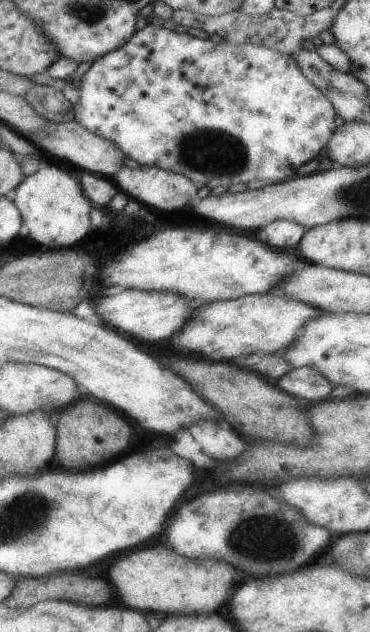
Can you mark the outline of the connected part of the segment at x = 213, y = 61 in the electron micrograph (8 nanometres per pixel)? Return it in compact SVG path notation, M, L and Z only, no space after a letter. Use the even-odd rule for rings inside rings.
M147 24L142 29L134 31L121 47L95 59L82 75L78 91L79 101L72 107L75 122L81 127L111 141L119 151L123 151L127 157L134 159L139 165L155 166L162 170L179 173L192 181L197 189L207 187L207 183L209 183L209 189L213 189L213 187L228 188L229 185L237 185L237 183L249 183L253 179L263 179L273 184L293 178L303 163L317 157L336 129L336 113L329 99L301 75L301 71L297 69L297 63L288 55L261 47L261 45L237 45L225 40L223 43L215 44L209 38L202 40L186 33L179 34L163 26L153 26L153 24Z

